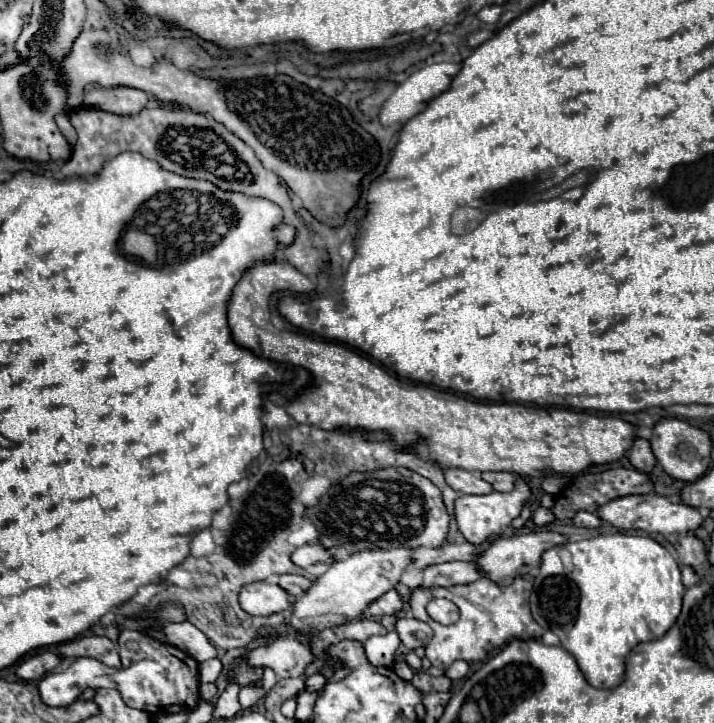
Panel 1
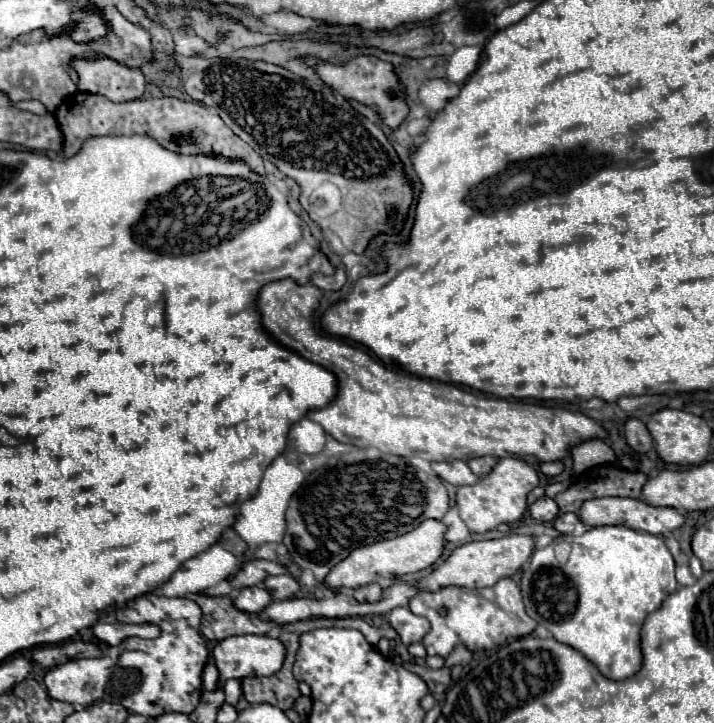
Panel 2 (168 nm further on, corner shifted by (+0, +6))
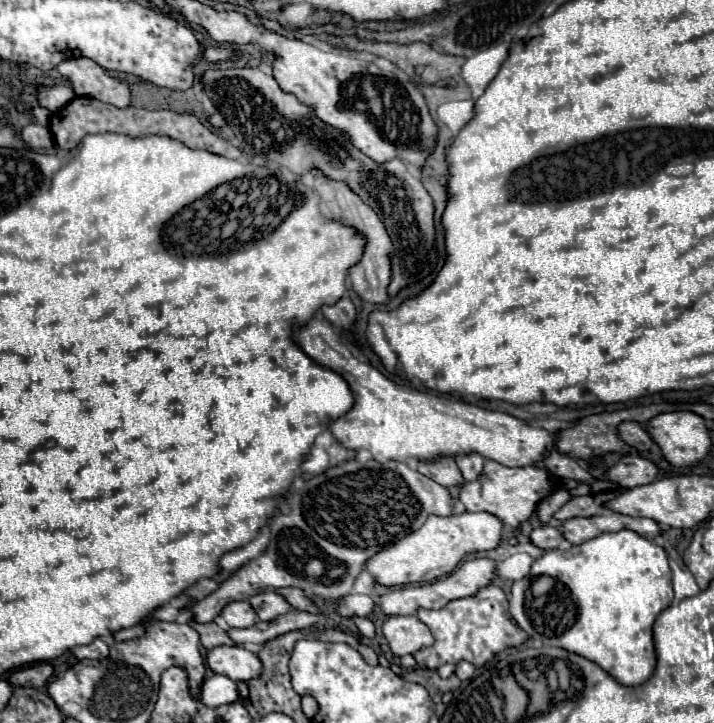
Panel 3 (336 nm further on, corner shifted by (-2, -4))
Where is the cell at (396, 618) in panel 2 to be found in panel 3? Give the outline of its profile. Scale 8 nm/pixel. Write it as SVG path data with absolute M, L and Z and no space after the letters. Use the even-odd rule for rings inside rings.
M390 616L382 630L396 656L416 654L434 642L428 626L418 616Z

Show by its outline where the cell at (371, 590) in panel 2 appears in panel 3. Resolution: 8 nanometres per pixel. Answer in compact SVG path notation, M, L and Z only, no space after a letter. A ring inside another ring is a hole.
M348 594L344 596L338 606L336 614L342 618L354 618L354 616L368 616L374 610L374 598L366 594Z

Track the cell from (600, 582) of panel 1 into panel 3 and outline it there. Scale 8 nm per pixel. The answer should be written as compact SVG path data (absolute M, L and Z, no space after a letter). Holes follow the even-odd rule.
M620 530L612 534L600 534L584 544L572 546L566 552L550 550L542 558L532 564L532 572L528 578L522 578L512 584L512 598L510 598L510 614L522 626L522 630L530 636L540 640L546 646L558 646L568 652L580 654L592 662L596 662L602 670L614 676L624 686L638 686L644 684L654 668L656 668L656 650L652 638L652 624L656 616L670 606L674 598L672 592L672 576L666 552L650 542L648 538L632 532ZM550 576L554 578L556 594L532 594L534 578Z

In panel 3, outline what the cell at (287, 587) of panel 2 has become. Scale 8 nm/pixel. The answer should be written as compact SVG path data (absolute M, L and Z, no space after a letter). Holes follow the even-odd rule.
M265 588L260 594L248 598L248 602L250 606L254 606L256 616L264 622L274 620L292 610L290 604L274 588Z

